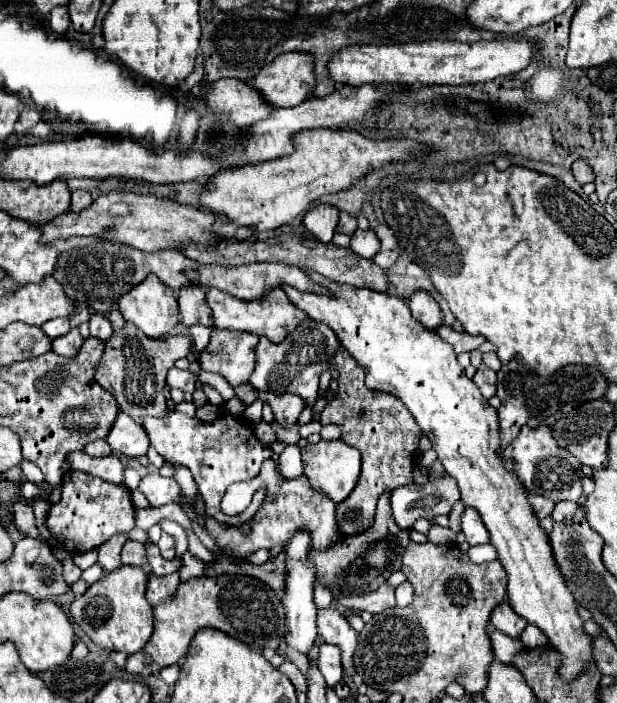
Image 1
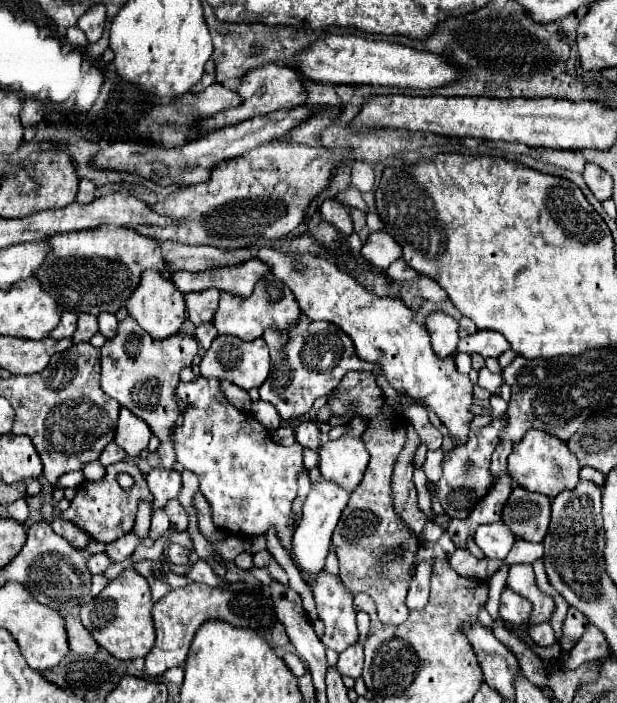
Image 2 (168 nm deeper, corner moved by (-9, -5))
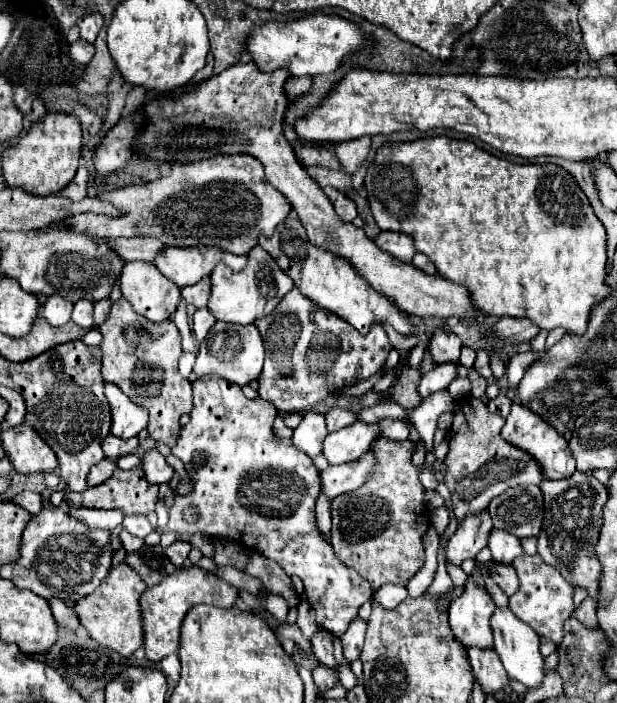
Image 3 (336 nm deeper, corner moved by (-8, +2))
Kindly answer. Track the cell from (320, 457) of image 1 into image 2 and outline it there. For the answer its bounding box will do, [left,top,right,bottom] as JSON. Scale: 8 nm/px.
[320,435,368,491]

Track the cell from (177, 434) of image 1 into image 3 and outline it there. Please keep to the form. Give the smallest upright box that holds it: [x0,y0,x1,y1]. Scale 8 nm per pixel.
[157,376,373,636]

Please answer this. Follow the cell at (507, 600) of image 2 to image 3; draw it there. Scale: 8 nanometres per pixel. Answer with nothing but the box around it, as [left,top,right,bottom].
[491,564,519,598]

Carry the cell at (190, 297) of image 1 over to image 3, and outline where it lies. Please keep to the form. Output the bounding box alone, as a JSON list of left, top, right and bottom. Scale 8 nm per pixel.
[181,278,211,308]

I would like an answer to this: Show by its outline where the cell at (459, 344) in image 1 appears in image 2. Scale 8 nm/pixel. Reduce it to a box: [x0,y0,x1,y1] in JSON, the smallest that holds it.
[458,331,510,359]

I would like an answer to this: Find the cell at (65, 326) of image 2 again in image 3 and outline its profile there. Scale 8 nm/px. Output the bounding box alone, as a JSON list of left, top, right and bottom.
[43,296,73,328]

